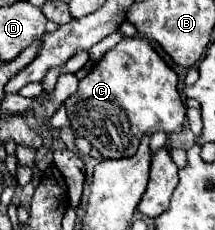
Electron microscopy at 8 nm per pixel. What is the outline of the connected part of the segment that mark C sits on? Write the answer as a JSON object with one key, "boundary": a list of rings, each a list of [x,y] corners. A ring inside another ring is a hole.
{"boundary":[[[123,38],[115,48],[111,48],[79,82],[79,88],[73,96],[67,98],[67,114],[71,128],[83,134],[93,148],[99,150],[103,158],[129,158],[137,152],[137,146],[143,136],[153,132],[181,134],[185,122],[185,104],[177,88],[177,74],[165,64],[165,60],[153,50],[147,38]]]}

